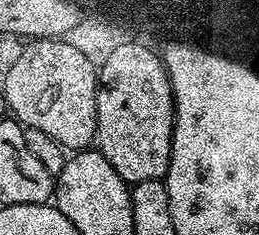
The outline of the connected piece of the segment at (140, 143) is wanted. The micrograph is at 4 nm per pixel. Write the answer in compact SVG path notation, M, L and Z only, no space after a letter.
M124 40L111 53L106 64L98 70L99 86L97 88L97 130L95 145L101 154L110 160L114 172L122 176L129 184L163 179L168 173L172 155L172 123L176 120L176 109L172 99L172 85L164 67L164 59L148 46L140 42Z

